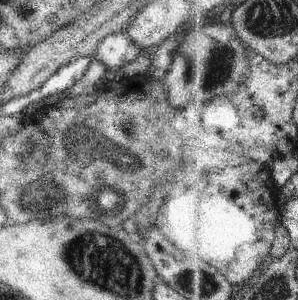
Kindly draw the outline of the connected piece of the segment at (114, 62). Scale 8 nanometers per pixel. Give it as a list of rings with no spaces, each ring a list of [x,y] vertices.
[[[112,33],[98,44],[94,59],[110,69],[118,70],[124,64],[130,64],[133,60],[144,52],[132,42],[132,38],[124,33]]]

